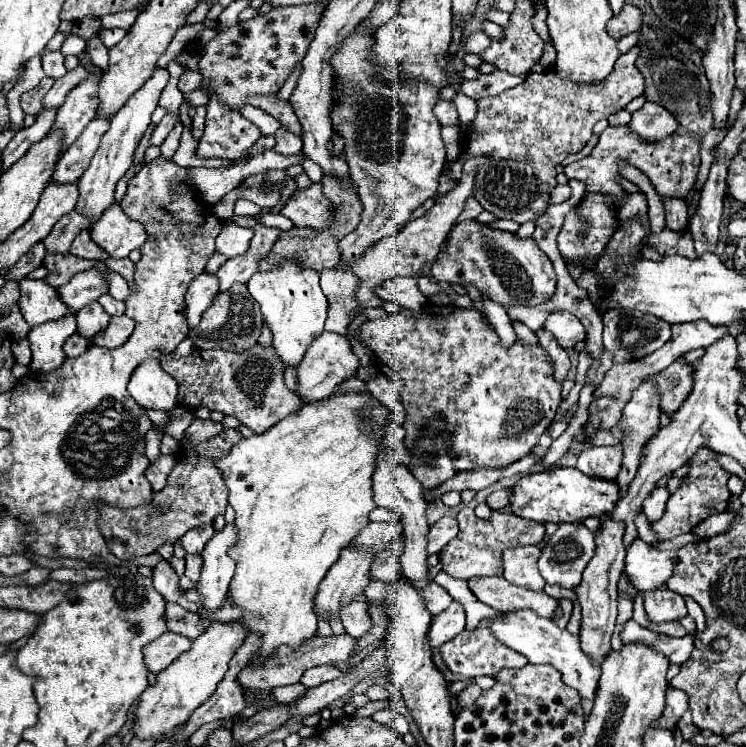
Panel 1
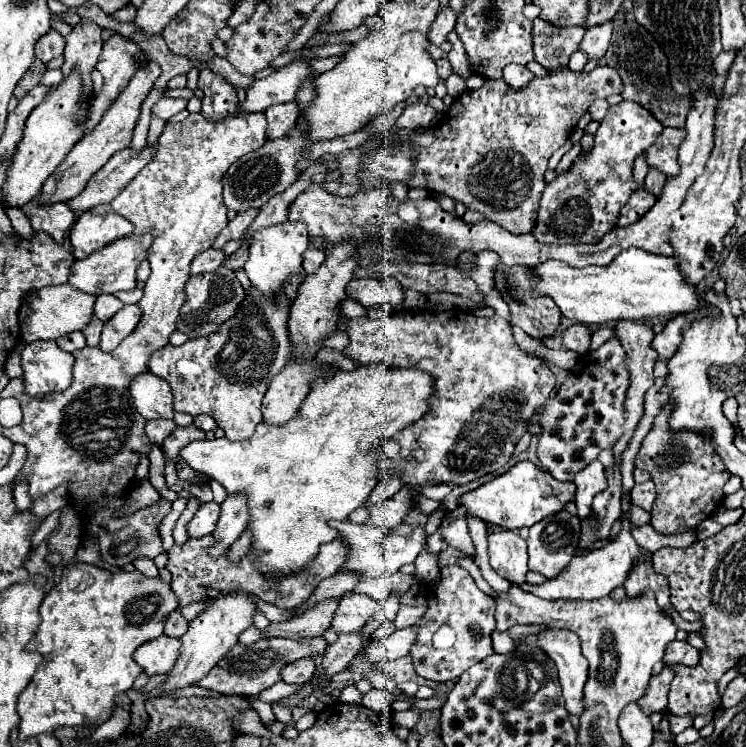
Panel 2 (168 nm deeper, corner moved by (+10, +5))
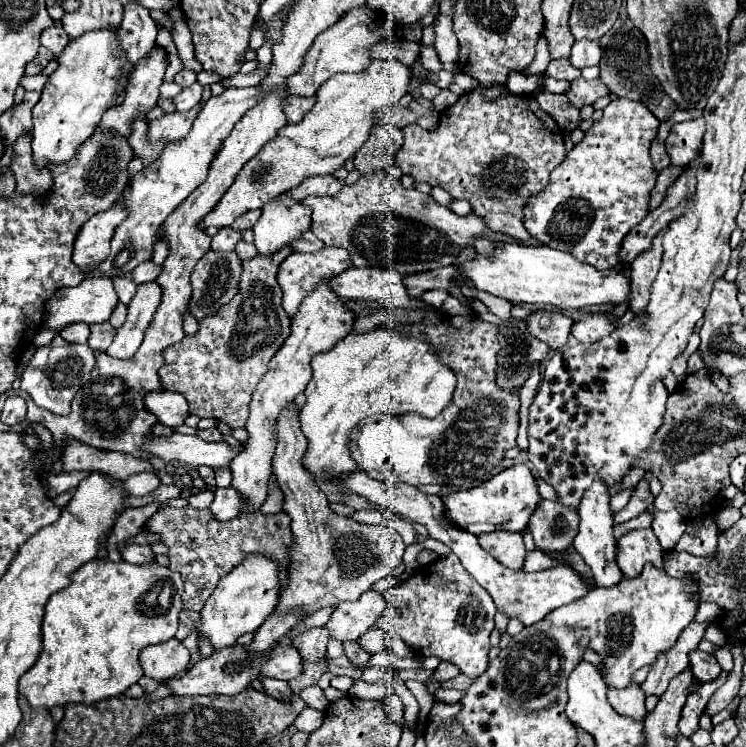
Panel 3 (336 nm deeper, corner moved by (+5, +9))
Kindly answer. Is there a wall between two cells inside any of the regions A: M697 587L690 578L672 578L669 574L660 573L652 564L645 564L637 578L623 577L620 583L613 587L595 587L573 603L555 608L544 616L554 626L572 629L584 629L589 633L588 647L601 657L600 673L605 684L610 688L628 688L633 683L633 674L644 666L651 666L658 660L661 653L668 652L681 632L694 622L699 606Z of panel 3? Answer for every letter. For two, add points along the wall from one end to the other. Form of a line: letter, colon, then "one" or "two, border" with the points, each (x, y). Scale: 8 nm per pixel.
A: one

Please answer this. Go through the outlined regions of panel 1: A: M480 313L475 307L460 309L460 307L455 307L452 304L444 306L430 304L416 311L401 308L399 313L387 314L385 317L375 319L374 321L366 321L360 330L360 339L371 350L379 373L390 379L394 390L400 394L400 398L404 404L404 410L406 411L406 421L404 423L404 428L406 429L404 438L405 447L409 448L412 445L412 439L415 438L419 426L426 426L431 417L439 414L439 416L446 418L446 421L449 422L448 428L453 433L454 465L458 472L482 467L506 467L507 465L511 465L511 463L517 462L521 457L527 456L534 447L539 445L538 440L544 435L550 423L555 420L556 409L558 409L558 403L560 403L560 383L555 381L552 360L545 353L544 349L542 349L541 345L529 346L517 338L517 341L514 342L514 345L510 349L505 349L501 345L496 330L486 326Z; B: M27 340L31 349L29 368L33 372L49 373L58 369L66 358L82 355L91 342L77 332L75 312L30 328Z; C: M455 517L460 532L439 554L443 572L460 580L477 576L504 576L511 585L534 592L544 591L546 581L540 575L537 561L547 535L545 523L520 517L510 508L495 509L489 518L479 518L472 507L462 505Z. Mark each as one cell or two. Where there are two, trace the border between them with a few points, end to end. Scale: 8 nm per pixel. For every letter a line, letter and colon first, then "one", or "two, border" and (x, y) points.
A: one
B: two, border (77, 332), (74, 332), (63, 343), (62, 350), (67, 357)
C: two, border (541, 545), (523, 544), (507, 548), (502, 553), (503, 575)

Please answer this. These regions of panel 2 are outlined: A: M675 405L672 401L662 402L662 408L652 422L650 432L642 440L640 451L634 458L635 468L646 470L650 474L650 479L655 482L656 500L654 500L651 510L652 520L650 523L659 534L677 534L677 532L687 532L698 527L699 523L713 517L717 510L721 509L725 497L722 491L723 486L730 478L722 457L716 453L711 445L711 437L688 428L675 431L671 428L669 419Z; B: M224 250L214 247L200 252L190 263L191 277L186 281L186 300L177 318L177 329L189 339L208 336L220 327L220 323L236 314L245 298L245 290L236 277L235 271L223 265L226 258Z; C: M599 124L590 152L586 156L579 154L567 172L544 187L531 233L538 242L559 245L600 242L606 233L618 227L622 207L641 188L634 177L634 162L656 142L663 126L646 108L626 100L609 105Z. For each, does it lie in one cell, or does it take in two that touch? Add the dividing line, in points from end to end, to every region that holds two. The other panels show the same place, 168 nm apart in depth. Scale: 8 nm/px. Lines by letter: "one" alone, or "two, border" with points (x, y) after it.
A: one
B: two, border (222, 265), (210, 271), (191, 275)
C: one

